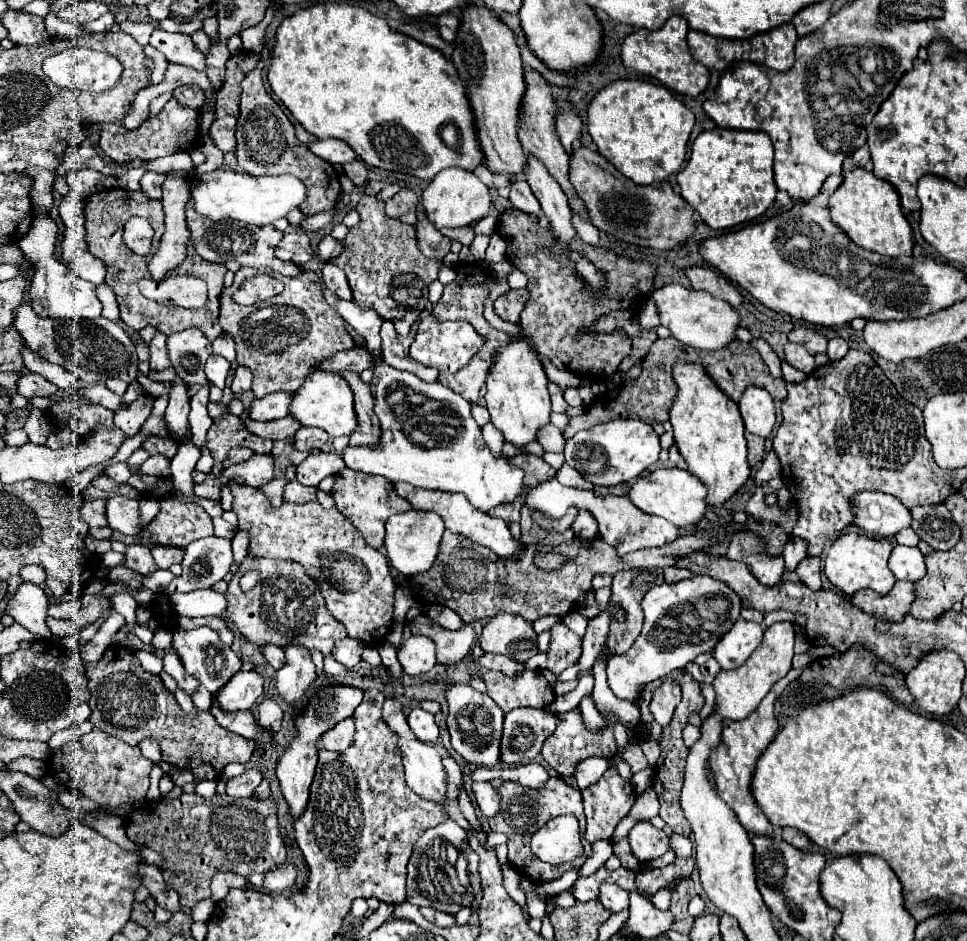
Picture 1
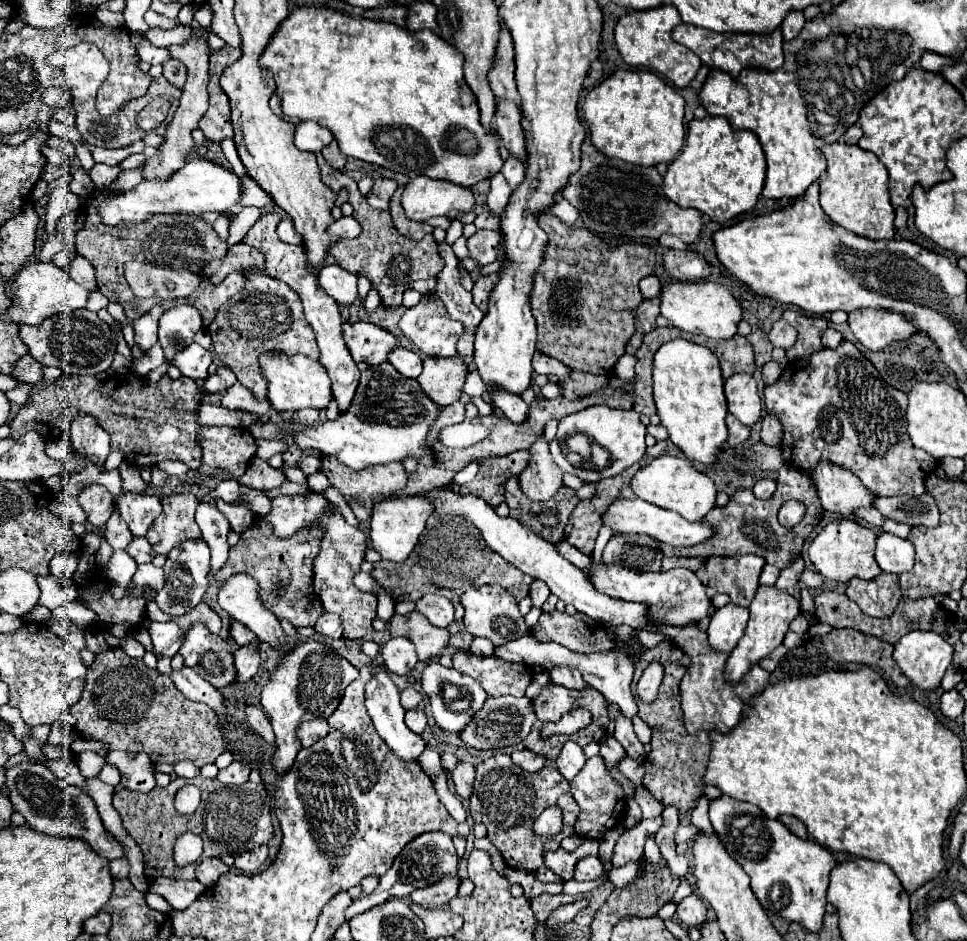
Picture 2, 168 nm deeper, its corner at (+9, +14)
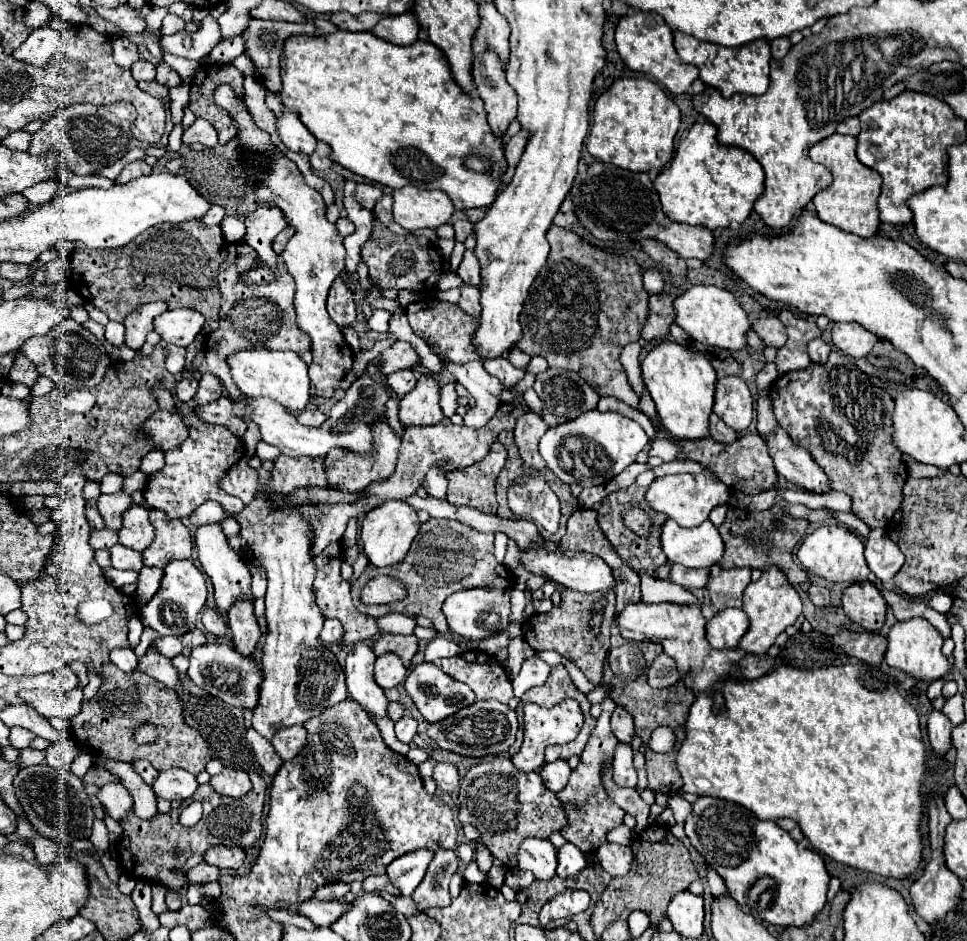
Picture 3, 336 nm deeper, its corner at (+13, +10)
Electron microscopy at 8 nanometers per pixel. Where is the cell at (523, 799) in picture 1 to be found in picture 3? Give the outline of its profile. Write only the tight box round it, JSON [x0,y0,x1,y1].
[459,756,567,870]

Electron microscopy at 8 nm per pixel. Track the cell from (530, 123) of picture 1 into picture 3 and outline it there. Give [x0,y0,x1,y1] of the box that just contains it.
[473,4,509,64]

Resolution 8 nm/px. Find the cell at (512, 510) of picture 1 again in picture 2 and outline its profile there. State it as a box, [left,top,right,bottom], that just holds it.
[467,450,529,508]

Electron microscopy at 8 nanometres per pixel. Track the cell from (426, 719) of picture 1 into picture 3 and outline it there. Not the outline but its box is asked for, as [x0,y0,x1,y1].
[395,714,417,744]

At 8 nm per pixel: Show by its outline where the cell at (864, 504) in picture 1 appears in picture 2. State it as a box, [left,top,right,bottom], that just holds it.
[809,460,875,516]

